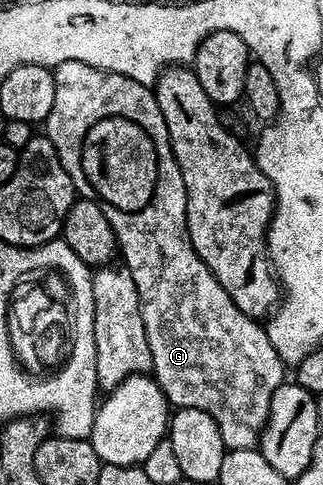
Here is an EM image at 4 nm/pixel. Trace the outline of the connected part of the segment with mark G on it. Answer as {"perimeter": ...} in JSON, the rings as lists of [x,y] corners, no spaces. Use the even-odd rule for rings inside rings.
{"perimeter":[[[66,60],[58,64],[54,68],[54,108],[50,108],[46,137],[54,144],[62,160],[62,168],[66,168],[68,174],[78,170],[78,166],[70,168],[68,164],[72,164],[72,156],[78,154],[82,130],[86,130],[86,126],[92,124],[98,116],[102,122],[108,122],[110,118],[122,120],[124,116],[142,122],[152,132],[160,152],[162,176],[158,190],[154,190],[150,198],[154,200],[154,208],[136,204],[128,210],[110,210],[98,196],[94,196],[94,190],[88,188],[86,182],[72,182],[79,197],[94,200],[94,204],[102,208],[102,216],[106,216],[110,228],[114,230],[119,257],[124,257],[122,265],[130,272],[130,276],[134,276],[134,288],[138,288],[138,300],[142,308],[142,324],[150,344],[151,373],[155,382],[173,407],[198,408],[202,412],[210,412],[210,416],[214,416],[214,424],[218,424],[218,432],[222,432],[222,440],[228,450],[253,449],[259,443],[268,419],[270,400],[274,400],[274,392],[278,392],[278,388],[286,381],[286,363],[278,356],[278,352],[274,352],[274,344],[270,344],[267,329],[257,319],[246,316],[246,312],[242,312],[242,308],[238,308],[238,304],[226,296],[226,288],[214,280],[210,268],[206,268],[190,244],[186,224],[186,184],[182,184],[182,172],[172,155],[166,120],[162,120],[155,93],[130,76],[94,68],[78,60]]]}

